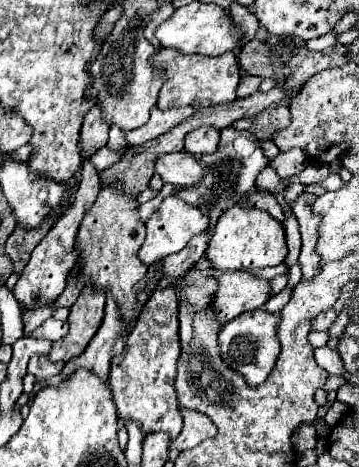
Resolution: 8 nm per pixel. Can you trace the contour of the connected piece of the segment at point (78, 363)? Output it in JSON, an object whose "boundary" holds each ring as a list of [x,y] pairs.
{"boundary":[[[112,296],[106,298],[106,314],[104,320],[96,332],[96,336],[92,338],[92,342],[88,344],[88,348],[84,350],[84,354],[80,354],[76,360],[68,362],[64,366],[64,370],[56,376],[52,376],[48,380],[50,386],[60,386],[62,382],[66,382],[78,368],[84,368],[92,374],[96,374],[102,382],[108,382],[108,374],[110,374],[110,362],[116,354],[120,354],[124,350],[126,338],[128,338],[130,328],[124,330],[118,310],[116,310],[116,302]]]}

